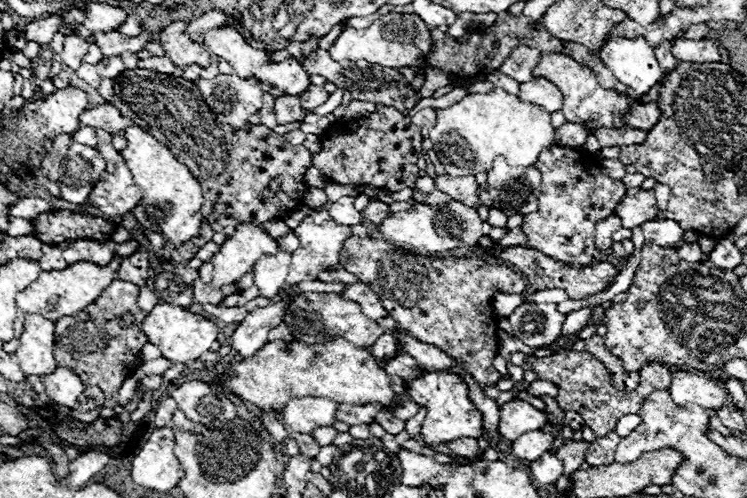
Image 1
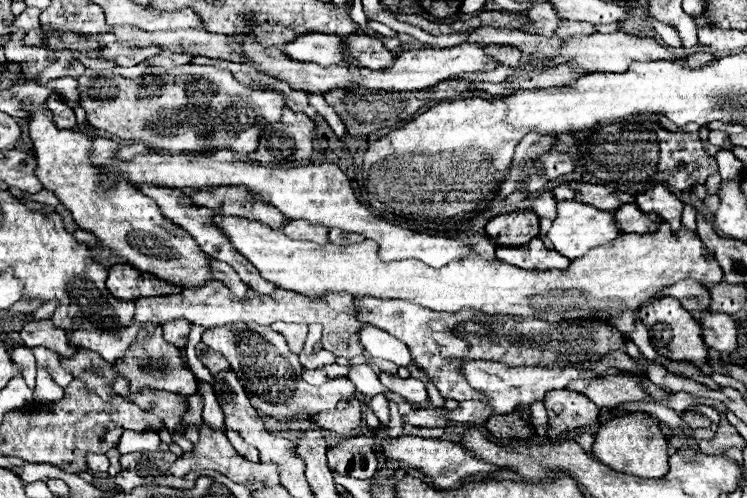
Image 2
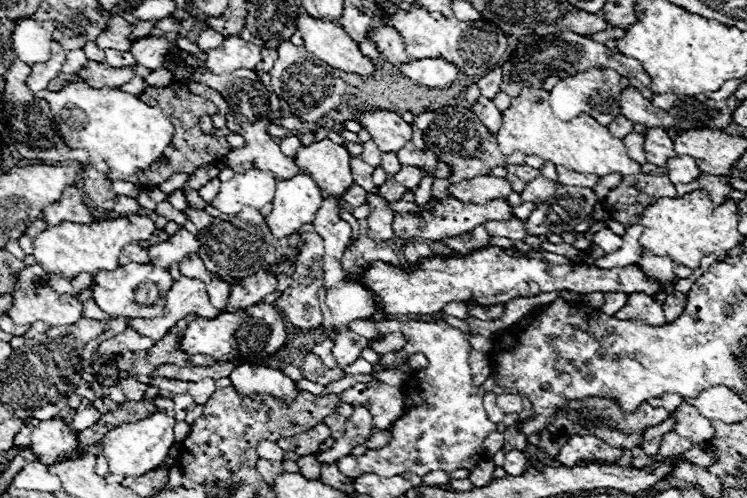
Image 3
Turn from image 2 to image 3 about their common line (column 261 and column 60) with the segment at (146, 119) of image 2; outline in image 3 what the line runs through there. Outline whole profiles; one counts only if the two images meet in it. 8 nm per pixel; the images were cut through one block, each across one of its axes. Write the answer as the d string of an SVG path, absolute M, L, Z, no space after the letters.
M72 82L58 92L48 92L46 100L64 142L72 150L86 150L96 172L116 170L120 174L134 174L158 160L174 136L170 116L164 116L158 106L146 106L136 96L118 88L98 90L84 82Z

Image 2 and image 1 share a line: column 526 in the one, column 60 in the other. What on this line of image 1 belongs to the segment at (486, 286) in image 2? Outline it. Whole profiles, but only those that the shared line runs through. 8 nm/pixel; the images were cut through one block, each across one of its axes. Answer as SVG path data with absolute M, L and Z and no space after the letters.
M112 258L108 266L96 266L92 262L76 262L74 266L68 266L64 270L52 270L52 272L40 272L36 282L32 282L28 288L24 288L16 296L16 306L24 314L40 314L52 322L56 322L62 316L74 316L76 312L90 306L104 288L108 288L118 278L122 258Z

